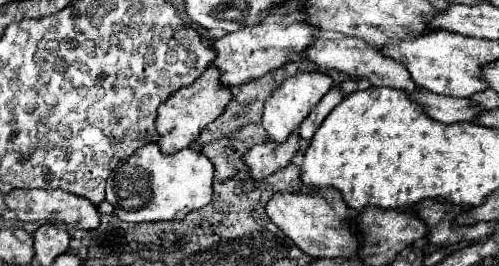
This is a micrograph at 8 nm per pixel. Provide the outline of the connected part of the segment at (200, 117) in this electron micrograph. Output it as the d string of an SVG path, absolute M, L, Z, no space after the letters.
M213 65L193 85L173 93L173 97L159 107L159 115L155 119L157 131L161 135L159 147L163 149L163 153L175 153L181 151L183 147L189 147L209 123L223 115L231 99L233 99L231 89L221 83L221 71Z

